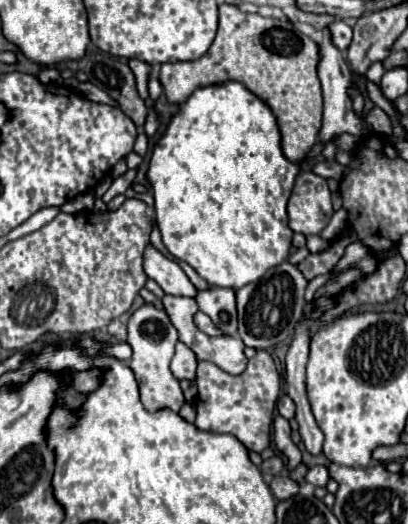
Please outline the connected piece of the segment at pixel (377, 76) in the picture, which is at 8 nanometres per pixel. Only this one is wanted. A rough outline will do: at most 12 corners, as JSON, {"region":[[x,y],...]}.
{"region":[[373,63],[367,79],[381,89],[381,77],[385,73],[383,63]]}

